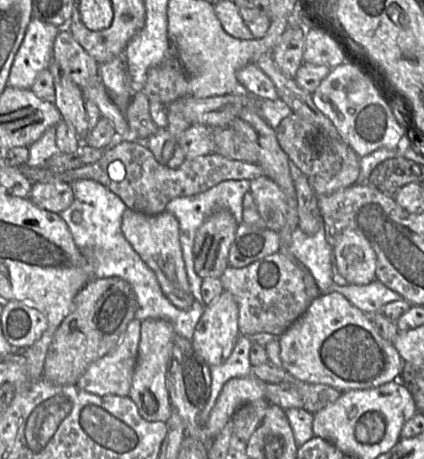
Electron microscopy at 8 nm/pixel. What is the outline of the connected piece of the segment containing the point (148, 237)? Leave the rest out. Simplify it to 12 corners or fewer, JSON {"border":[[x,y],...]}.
{"border":[[126,209],[121,231],[178,309],[195,298],[176,217]]}

